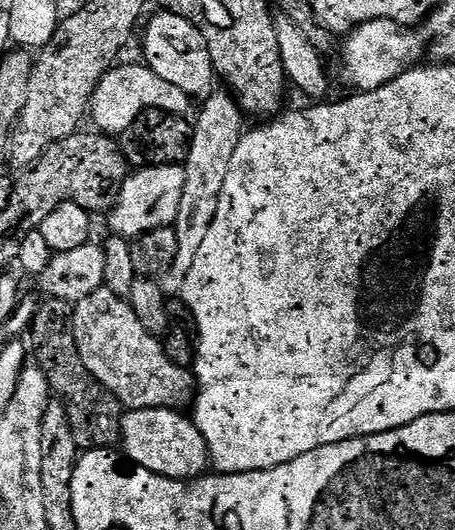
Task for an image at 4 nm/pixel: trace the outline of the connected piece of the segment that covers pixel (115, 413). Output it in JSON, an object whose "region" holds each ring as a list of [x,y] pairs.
{"region":[[[44,298],[39,301],[39,308],[37,313],[34,314],[30,329],[32,348],[36,351],[34,363],[37,368],[42,370],[42,374],[46,374],[46,382],[48,383],[51,395],[55,397],[66,410],[66,418],[70,418],[70,430],[74,434],[74,442],[76,443],[77,449],[79,449],[81,453],[93,452],[99,448],[115,449],[117,445],[120,444],[122,405],[118,398],[114,398],[114,394],[107,392],[107,390],[93,378],[90,374],[90,370],[86,370],[86,366],[78,354],[78,346],[74,338],[72,310],[73,305],[62,302],[61,300]]]}

